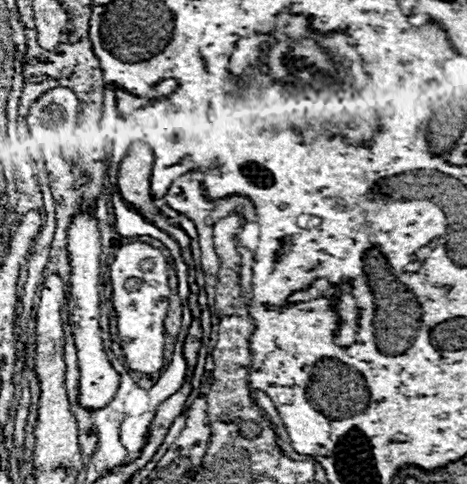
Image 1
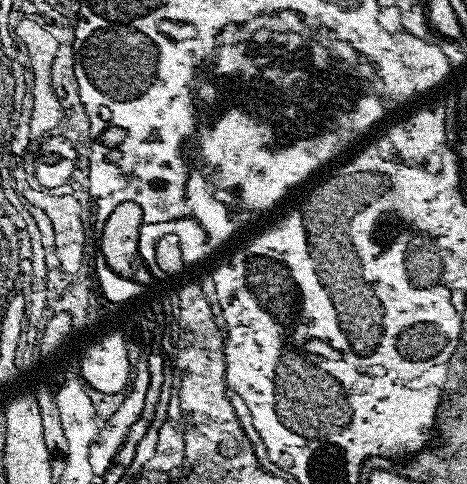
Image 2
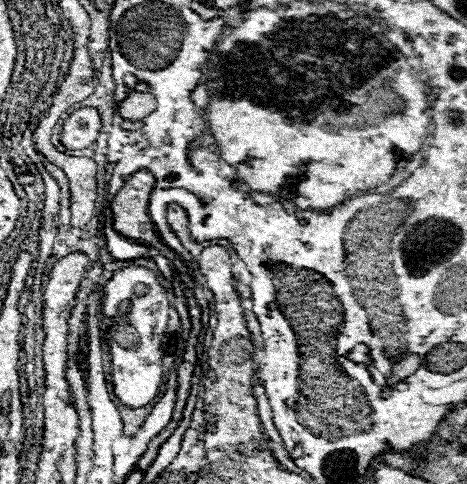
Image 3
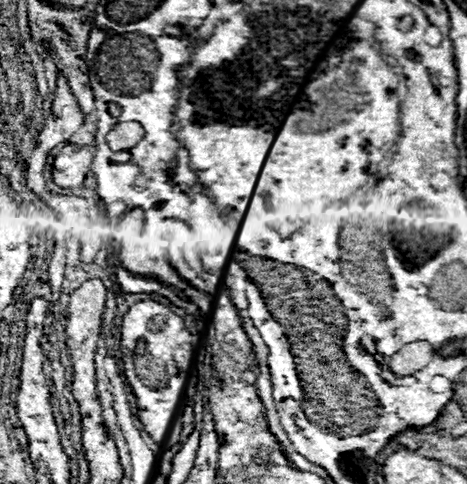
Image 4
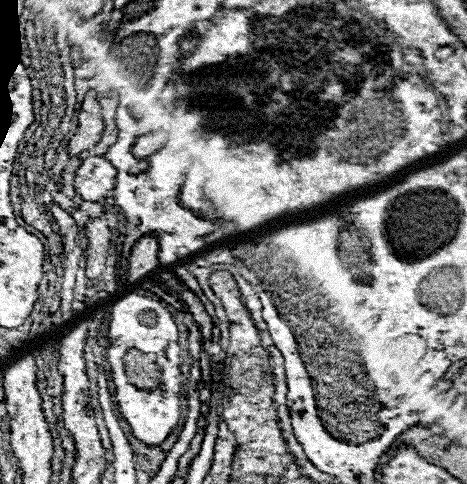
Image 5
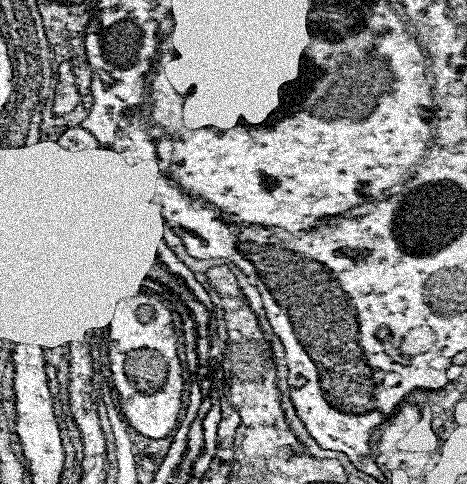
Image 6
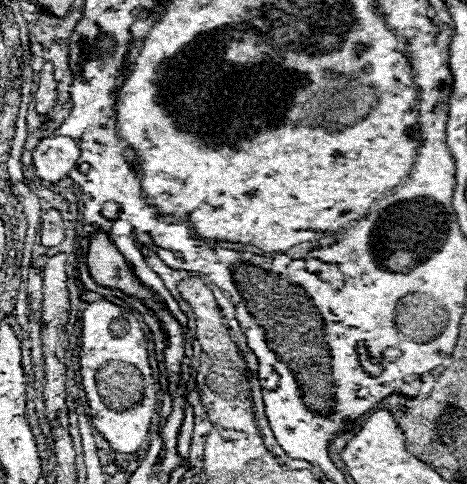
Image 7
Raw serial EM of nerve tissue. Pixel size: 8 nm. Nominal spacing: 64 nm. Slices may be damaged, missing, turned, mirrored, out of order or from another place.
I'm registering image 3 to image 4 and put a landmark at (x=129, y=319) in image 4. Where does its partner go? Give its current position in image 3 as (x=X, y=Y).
(x=113, y=287)

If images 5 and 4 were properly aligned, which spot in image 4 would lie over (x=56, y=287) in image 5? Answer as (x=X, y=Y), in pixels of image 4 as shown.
(x=45, y=270)

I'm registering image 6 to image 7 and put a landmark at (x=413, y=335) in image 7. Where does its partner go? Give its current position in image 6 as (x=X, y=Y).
(x=440, y=317)

